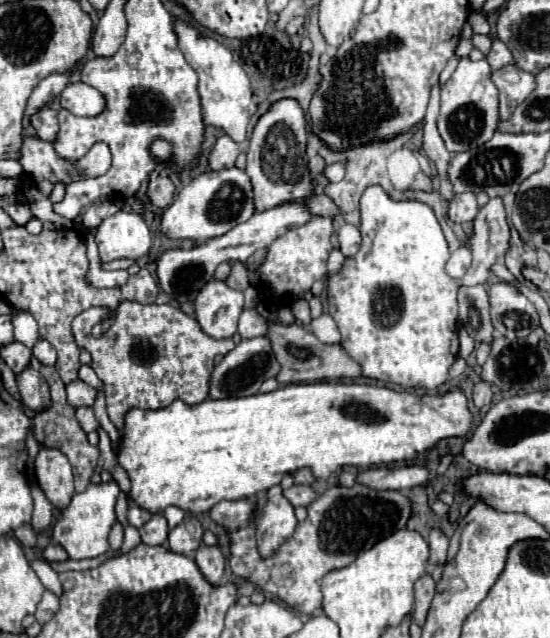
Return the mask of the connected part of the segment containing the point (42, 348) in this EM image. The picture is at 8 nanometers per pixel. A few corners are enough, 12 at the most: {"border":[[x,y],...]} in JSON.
{"border":[[47,340],[33,346],[33,356],[41,364],[55,364],[57,352]]}

